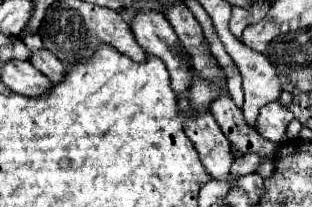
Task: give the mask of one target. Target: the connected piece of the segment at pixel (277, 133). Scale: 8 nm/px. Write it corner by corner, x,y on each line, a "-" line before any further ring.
273,101
260,108
256,126
266,140
278,144
284,140
284,130
293,119
294,115
287,106
279,101

